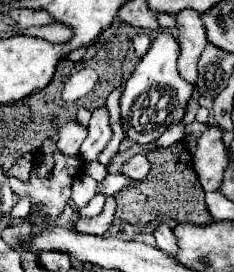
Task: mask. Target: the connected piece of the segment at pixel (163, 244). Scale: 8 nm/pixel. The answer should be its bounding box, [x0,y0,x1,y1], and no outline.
[155,225,179,255]

